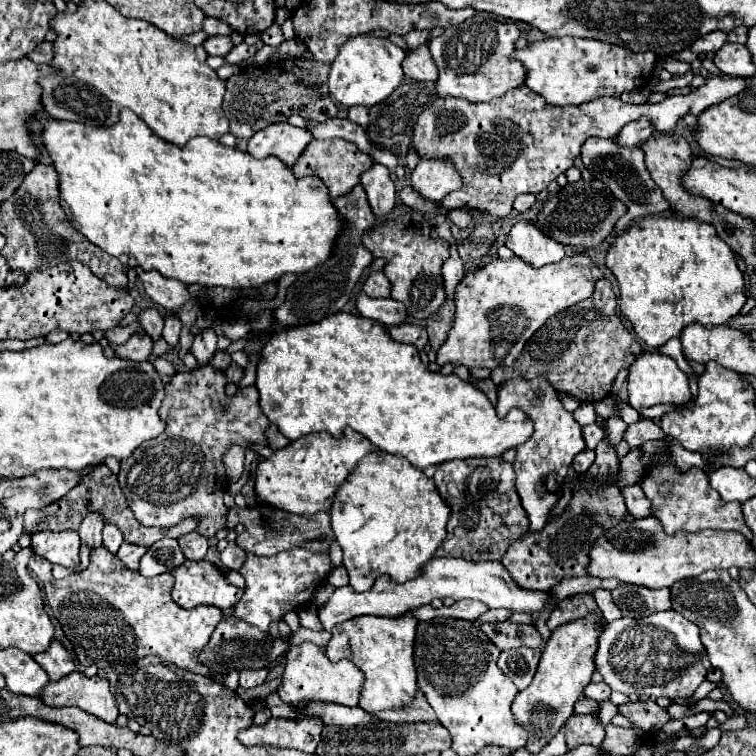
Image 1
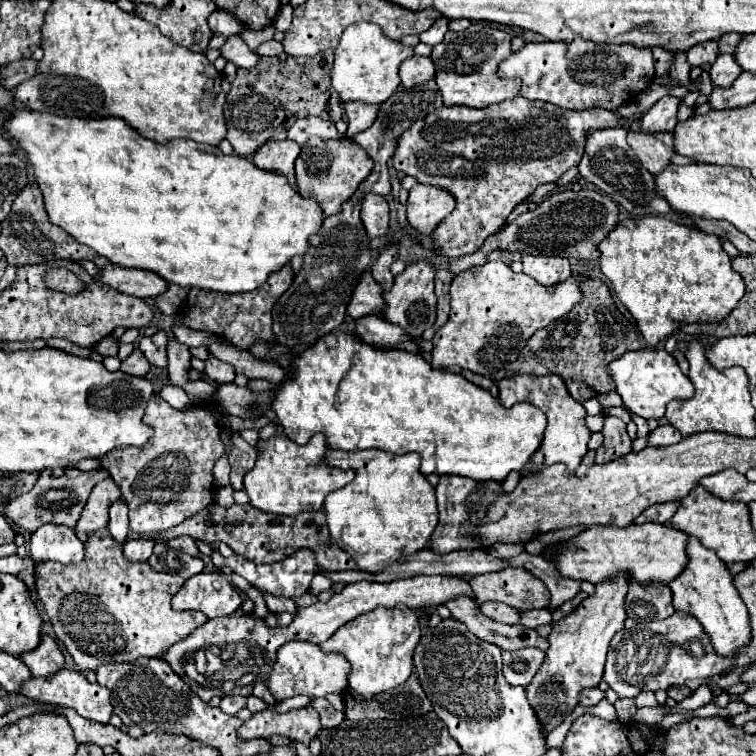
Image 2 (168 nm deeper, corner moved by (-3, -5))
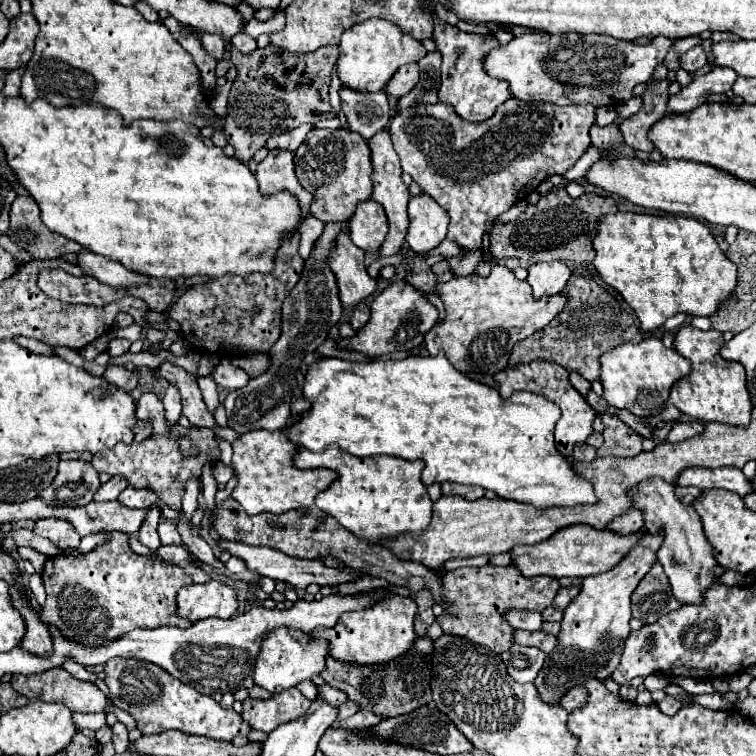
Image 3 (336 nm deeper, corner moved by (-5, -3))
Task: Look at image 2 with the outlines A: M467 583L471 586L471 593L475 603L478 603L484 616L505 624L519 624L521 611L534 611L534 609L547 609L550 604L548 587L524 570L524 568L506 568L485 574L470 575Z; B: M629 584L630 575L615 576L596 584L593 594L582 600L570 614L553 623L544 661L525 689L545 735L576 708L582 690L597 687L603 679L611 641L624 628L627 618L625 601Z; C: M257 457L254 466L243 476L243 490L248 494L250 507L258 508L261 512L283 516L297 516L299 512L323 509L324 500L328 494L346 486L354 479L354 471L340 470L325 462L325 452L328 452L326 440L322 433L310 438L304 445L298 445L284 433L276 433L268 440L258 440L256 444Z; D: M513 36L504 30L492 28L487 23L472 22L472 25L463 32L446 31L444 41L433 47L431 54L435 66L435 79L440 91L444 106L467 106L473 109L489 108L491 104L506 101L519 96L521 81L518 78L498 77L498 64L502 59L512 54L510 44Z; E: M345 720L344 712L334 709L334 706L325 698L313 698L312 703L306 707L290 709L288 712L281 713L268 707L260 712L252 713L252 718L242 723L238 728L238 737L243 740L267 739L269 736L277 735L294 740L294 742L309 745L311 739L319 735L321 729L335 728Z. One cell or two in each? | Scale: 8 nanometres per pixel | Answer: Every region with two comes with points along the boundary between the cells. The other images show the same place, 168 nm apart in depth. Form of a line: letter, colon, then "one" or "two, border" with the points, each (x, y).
A: two, border (479, 605), (489, 600), (501, 601), (516, 607), (520, 611)
B: one
C: one
D: one
E: two, border (308, 705), (313, 707), (318, 714), (321, 728)

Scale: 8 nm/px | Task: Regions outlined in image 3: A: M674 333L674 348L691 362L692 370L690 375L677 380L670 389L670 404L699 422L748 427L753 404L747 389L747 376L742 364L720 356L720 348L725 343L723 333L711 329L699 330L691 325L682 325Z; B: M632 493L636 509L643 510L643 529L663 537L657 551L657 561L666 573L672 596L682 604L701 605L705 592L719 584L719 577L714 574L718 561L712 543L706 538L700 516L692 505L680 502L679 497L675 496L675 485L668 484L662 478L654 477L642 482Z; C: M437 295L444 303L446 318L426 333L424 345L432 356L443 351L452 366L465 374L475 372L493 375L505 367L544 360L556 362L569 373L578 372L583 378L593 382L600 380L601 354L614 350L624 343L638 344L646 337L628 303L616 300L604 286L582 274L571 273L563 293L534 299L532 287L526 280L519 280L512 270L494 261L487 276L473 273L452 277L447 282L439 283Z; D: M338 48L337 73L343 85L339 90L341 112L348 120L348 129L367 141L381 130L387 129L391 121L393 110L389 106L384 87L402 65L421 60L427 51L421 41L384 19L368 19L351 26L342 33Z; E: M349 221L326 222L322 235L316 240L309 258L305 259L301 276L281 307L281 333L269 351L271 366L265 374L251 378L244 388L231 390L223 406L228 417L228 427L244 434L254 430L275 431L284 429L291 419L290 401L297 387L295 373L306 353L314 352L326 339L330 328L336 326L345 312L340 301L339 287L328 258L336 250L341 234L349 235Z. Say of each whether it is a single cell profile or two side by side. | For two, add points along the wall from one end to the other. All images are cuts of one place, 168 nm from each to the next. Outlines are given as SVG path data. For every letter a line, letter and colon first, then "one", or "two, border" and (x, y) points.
A: one
B: one
C: two, border (563, 292), (567, 298), (563, 309), (544, 327), (518, 341), (511, 348), (508, 366)
D: two, border (343, 87), (347, 86), (356, 90), (383, 91)
E: one

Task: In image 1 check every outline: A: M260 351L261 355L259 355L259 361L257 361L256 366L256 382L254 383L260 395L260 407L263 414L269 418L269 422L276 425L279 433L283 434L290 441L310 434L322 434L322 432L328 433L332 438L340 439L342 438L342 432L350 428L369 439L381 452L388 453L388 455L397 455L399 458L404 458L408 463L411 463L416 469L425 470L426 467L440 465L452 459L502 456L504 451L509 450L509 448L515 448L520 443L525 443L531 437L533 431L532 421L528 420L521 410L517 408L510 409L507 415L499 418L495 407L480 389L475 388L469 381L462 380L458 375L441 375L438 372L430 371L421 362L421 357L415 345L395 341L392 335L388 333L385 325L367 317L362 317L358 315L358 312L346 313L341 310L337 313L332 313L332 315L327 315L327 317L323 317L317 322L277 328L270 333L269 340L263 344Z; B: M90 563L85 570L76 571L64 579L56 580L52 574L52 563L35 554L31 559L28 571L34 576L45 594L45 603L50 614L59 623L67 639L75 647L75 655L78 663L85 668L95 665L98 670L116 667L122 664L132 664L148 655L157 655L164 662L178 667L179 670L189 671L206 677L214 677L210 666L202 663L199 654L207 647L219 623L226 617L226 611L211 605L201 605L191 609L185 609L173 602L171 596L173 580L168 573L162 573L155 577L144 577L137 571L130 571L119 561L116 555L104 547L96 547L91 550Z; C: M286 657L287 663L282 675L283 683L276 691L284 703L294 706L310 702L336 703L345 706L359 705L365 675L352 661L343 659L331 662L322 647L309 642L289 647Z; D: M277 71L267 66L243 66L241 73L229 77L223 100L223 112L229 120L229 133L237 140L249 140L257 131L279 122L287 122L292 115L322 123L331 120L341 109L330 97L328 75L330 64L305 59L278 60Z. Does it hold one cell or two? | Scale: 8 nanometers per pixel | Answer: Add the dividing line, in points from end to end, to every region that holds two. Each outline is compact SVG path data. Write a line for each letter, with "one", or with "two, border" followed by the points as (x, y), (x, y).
A: one
B: one
C: one
D: one

